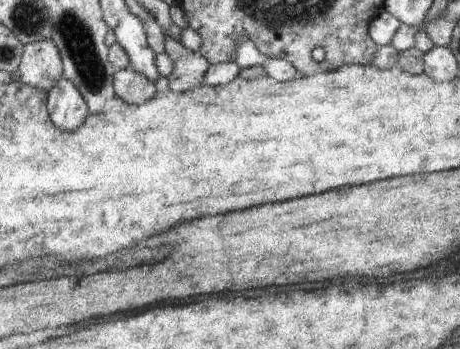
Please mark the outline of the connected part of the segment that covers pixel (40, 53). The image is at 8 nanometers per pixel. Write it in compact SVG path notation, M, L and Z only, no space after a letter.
M49 39L24 45L18 71L23 84L48 93L63 77L62 60L55 43Z

